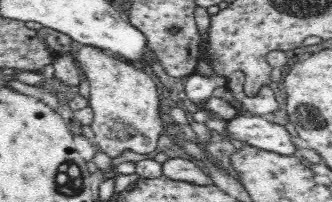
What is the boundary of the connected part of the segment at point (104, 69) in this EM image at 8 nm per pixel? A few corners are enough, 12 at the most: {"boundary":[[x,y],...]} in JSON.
{"boundary":[[97,46],[89,82],[96,148],[153,152],[163,128],[149,71]]}

